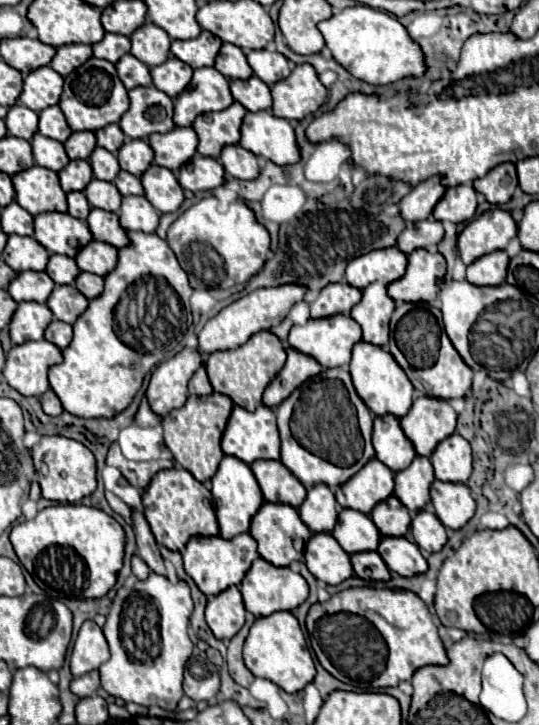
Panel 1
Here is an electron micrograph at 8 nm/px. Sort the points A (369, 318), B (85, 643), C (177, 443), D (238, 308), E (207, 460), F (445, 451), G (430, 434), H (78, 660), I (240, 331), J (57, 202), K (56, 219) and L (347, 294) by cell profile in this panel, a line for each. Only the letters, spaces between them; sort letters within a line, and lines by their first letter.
A
B H
C E
D I
F
G
J
K
L

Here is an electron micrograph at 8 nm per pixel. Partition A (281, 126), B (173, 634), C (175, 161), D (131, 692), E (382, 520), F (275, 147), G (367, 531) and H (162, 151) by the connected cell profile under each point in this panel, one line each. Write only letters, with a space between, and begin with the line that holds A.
A F
B D
C H
E
G

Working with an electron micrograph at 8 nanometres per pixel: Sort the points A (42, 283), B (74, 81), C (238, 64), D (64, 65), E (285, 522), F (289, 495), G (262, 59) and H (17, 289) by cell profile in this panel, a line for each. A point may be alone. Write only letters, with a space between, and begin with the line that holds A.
A H
B
C
D
E
F
G

